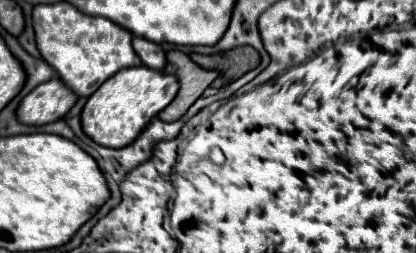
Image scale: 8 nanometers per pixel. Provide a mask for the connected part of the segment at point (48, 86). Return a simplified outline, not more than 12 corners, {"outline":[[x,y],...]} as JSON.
{"outline":[[52,78],[18,106],[22,124],[42,126],[64,118],[78,96]]}

